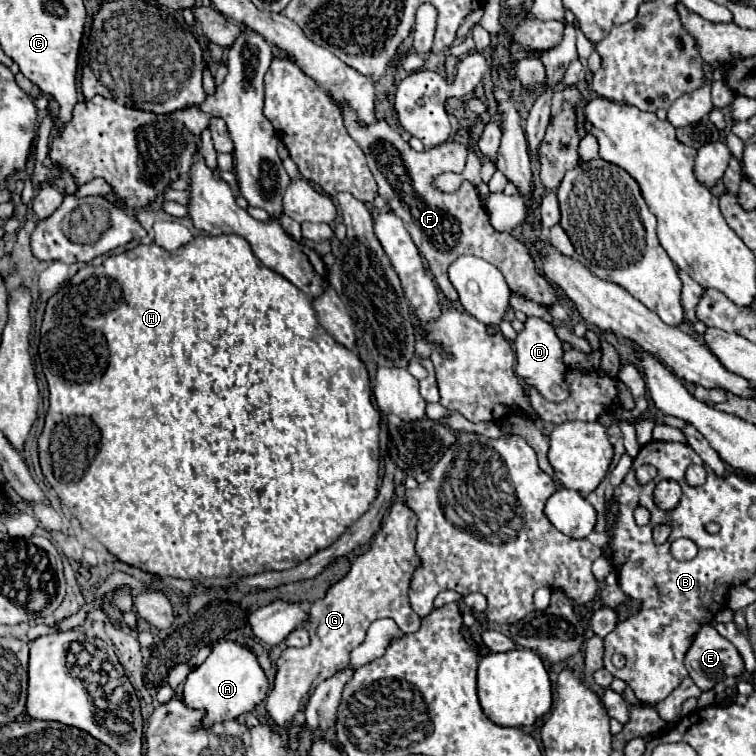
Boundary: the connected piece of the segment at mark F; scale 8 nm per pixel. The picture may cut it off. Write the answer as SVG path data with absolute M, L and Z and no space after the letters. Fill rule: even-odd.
M342 104L342 114L348 134L364 150L368 158L368 166L378 184L378 194L388 202L392 212L404 220L420 256L428 262L428 268L434 274L434 280L446 298L450 298L452 302L458 300L458 294L448 280L448 266L458 256L472 254L494 264L504 274L512 292L542 306L550 306L556 302L554 288L544 276L536 272L536 264L526 246L520 244L514 236L506 232L496 232L490 226L488 214L478 198L476 188L470 182L462 182L460 190L454 194L438 192L432 186L434 174L440 172L460 174L464 170L468 150L460 142L444 142L438 148L416 152L400 138L396 130L392 130L386 124L386 120L364 124L360 122L358 114L354 114L354 110L350 110L350 106L346 104Z

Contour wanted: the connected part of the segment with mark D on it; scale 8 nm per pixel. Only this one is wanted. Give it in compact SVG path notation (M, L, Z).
M530 316L524 322L522 332L518 332L514 348L516 348L516 374L526 382L534 384L548 400L564 400L562 376L566 372L566 364L562 362L562 354L564 354L562 340L556 336L554 326L542 318Z

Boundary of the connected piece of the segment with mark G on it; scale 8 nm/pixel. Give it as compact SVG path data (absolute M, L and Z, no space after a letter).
M402 500L390 508L380 532L372 540L368 552L360 554L350 572L332 584L324 600L316 600L308 610L308 634L310 644L304 648L286 648L278 658L278 672L274 688L268 694L266 710L272 724L286 728L288 734L300 734L304 724L304 706L312 690L326 678L334 676L338 670L348 666L350 652L360 646L366 638L370 624L378 618L392 618L404 634L416 632L420 628L420 616L410 608L408 586L414 568L418 566L418 556L414 550L416 542L416 516L404 506Z

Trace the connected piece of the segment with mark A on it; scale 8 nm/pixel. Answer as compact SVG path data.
M222 640L222 642L216 642L212 646L210 656L188 674L188 678L184 682L184 690L182 690L184 692L182 700L190 708L206 710L204 726L208 728L214 722L234 720L242 712L254 710L254 706L266 698L268 686L270 686L268 678L266 678L264 670L260 668L258 658L250 650L250 646L236 644L232 640Z

